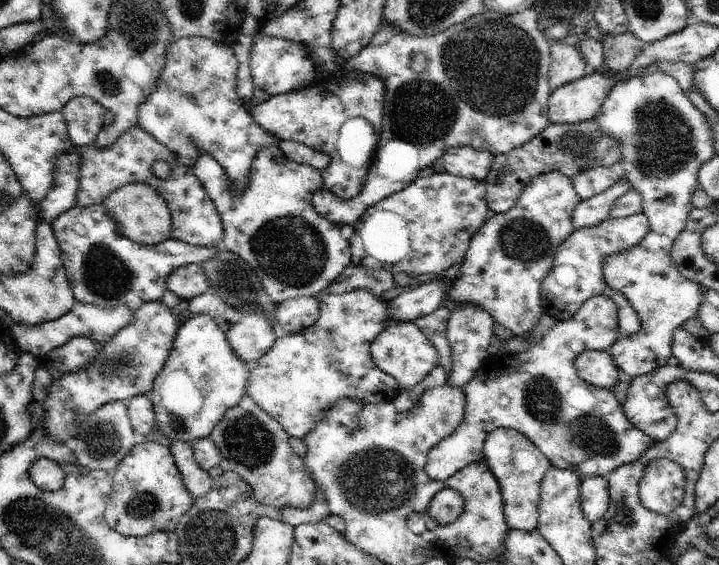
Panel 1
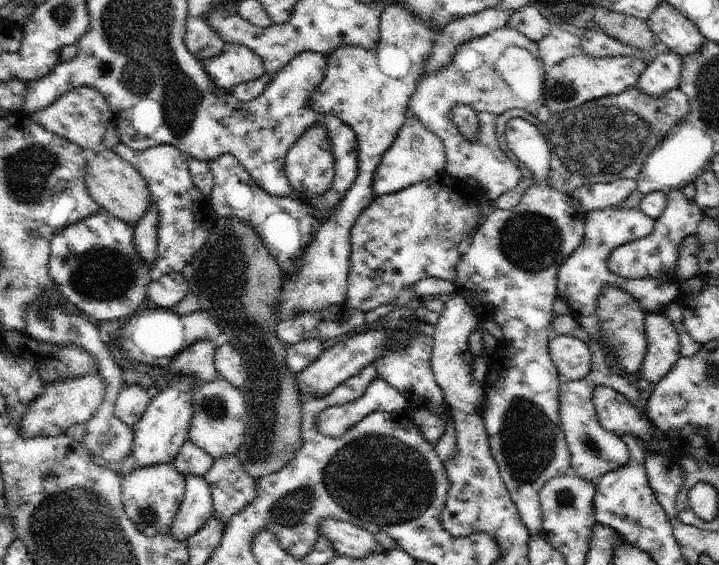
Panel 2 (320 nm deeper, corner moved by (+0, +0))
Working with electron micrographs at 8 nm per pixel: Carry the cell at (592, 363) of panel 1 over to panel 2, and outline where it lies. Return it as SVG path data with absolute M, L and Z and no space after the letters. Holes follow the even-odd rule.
M564 333L552 337L550 359L561 379L576 381L586 378L592 370L592 354L588 344Z

